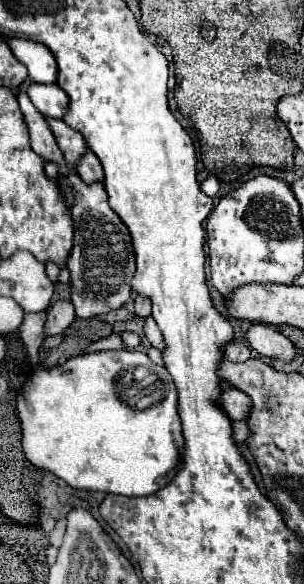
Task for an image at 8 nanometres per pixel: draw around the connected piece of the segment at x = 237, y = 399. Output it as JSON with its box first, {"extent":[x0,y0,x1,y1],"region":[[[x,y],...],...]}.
{"extent":[220,388,250,420],"region":[[[238,388],[226,390],[220,400],[224,400],[220,404],[232,420],[246,420],[246,414],[250,414],[250,396],[242,394]]]}

